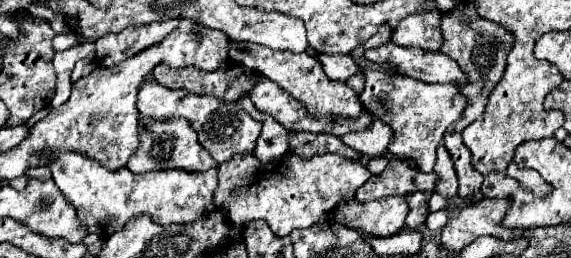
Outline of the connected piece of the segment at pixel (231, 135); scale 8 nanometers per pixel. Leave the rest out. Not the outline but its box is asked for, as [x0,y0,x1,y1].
[136,82,262,164]

